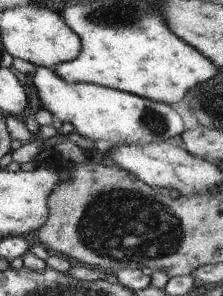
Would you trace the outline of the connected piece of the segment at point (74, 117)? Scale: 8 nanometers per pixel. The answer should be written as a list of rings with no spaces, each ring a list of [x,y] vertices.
[[[35,67],[31,82],[35,86],[41,109],[49,111],[62,124],[73,126],[76,133],[98,145],[108,142],[111,147],[161,143],[179,136],[183,119],[168,104],[91,83],[68,83],[53,69]]]

